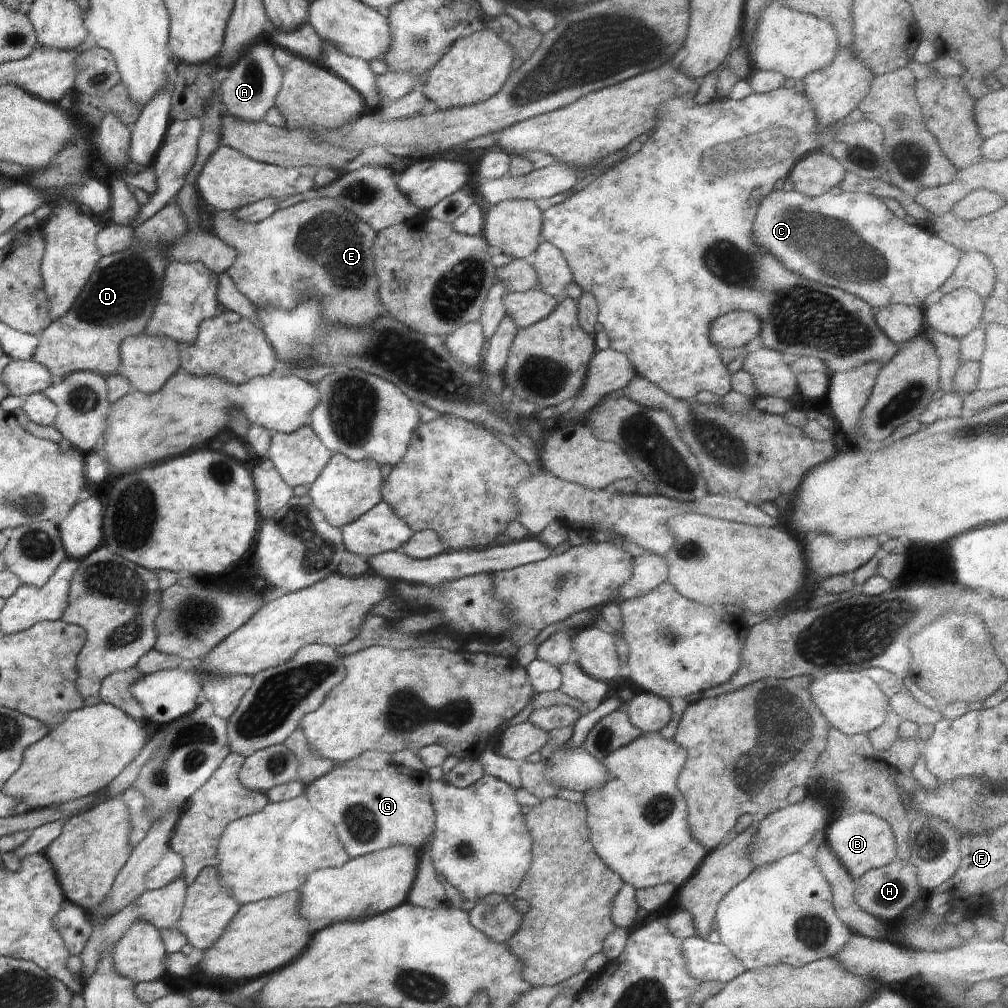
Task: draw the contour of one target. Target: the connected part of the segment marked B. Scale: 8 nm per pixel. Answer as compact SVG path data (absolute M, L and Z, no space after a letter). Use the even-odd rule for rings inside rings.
M856 812L836 815L820 834L831 848L838 861L848 871L853 880L859 879L865 872L874 867L881 867L897 856L897 840L886 824L886 820L868 812Z

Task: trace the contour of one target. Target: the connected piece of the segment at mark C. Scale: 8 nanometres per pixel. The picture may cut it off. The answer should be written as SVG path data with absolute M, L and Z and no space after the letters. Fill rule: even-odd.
M772 190L756 212L754 240L766 252L771 252L780 264L790 272L802 274L808 280L822 282L828 286L838 286L850 294L864 298L872 308L882 308L891 304L905 304L923 308L926 296L940 288L954 272L961 250L940 238L930 229L922 229L909 224L888 210L880 197L868 193L842 191L834 194L828 191L811 197L800 191Z

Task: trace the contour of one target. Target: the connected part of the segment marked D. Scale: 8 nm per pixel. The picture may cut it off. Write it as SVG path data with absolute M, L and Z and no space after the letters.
M167 204L147 221L133 229L135 244L127 251L103 255L91 275L87 286L83 288L78 300L62 319L56 319L38 335L39 343L32 360L43 364L53 378L63 378L76 371L98 371L101 375L116 375L121 364L120 348L124 339L144 333L146 326L158 304L162 290L163 276L168 261L163 256L163 248L182 236L188 228L188 220L182 209L176 204Z

